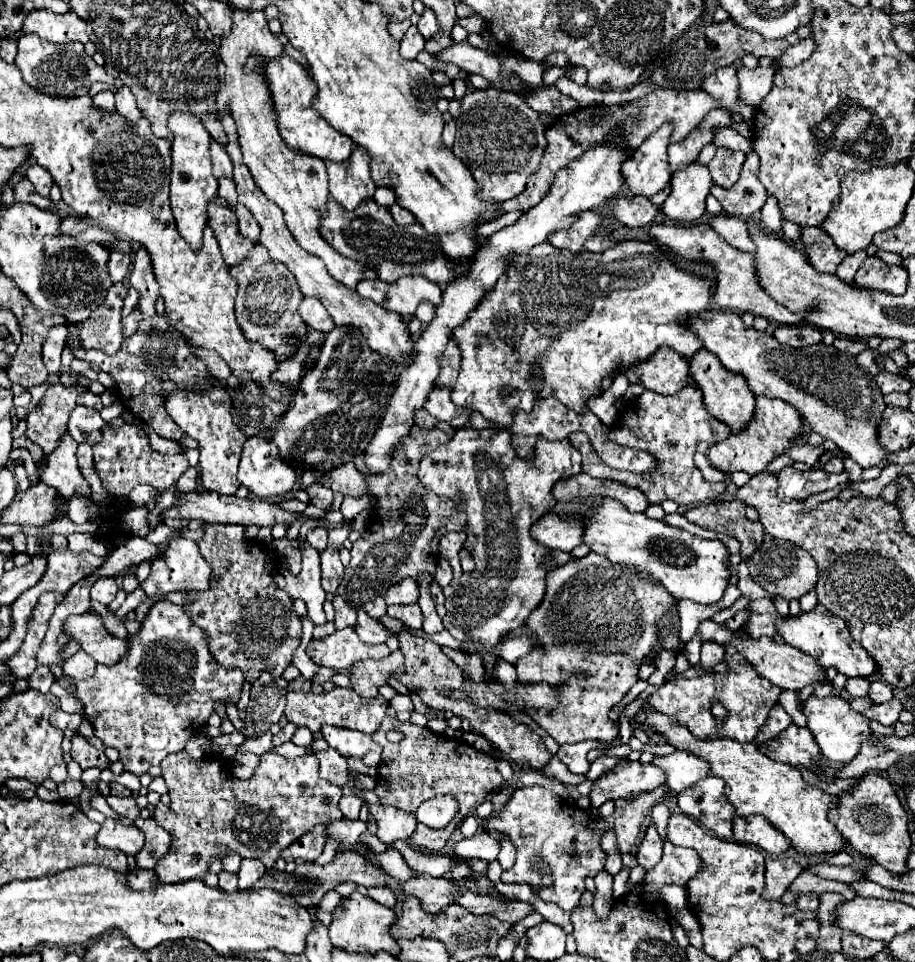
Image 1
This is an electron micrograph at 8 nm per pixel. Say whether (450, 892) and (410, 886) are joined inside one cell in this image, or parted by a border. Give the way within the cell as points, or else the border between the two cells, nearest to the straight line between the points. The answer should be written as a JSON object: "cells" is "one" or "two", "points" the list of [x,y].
{"cells":"one","points":[[438,886]]}

